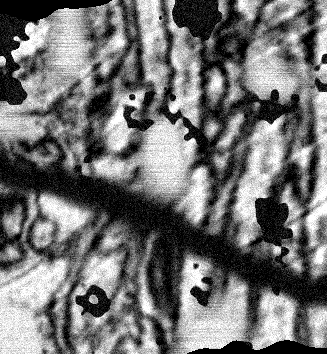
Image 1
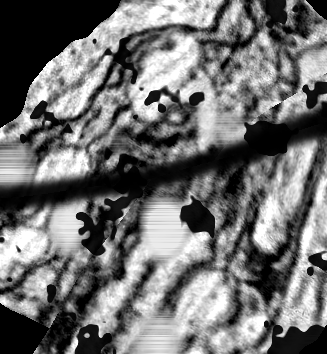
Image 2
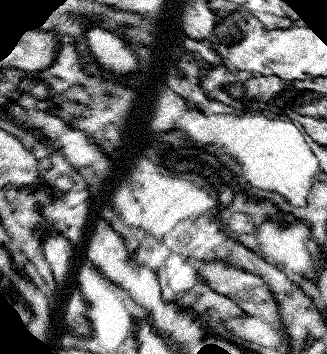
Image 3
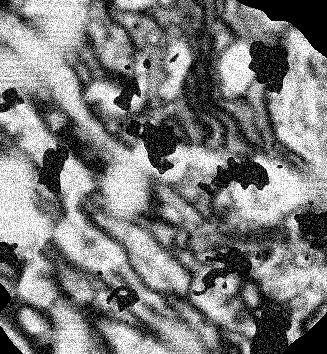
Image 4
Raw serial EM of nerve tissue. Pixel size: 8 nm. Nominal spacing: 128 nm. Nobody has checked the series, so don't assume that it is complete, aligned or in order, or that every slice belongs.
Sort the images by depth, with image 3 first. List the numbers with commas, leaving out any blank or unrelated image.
3, 2, 4, 1

